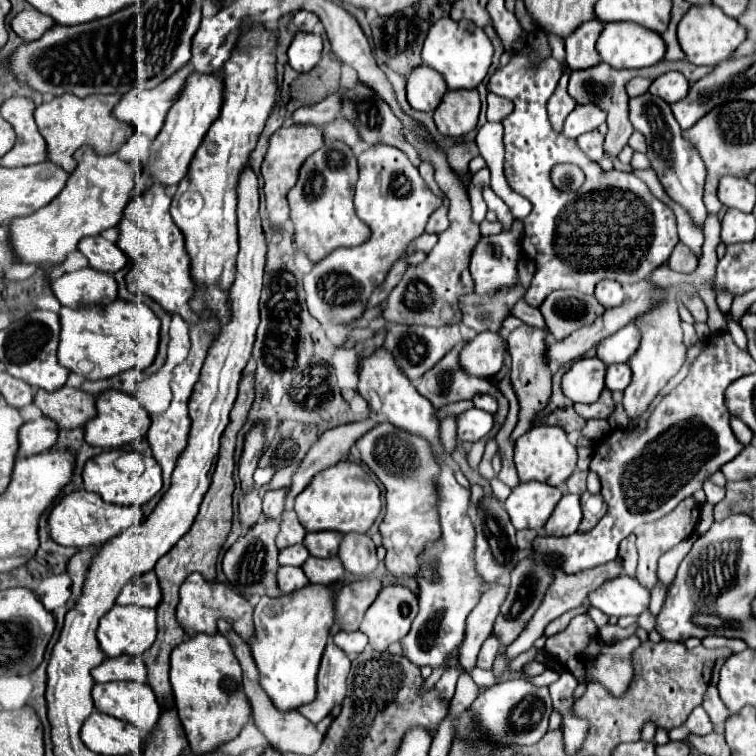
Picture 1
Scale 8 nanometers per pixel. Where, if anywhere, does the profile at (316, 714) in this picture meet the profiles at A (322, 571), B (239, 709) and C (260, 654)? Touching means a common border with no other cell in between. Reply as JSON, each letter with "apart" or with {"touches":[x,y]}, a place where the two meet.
{"A":"apart","B":"apart","C":{"touches":[316,679]}}

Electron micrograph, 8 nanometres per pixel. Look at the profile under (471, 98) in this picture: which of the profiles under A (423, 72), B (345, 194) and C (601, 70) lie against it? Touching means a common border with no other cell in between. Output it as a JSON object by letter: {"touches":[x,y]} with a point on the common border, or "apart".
{"A":{"touches":[440,100]},"B":"apart","C":"apart"}

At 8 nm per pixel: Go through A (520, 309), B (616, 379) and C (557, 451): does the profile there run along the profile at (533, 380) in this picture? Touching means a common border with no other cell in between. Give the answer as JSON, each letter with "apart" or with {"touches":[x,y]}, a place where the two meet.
{"A":{"touches":[535,326]},"B":"apart","C":{"touches":[524,433]}}

